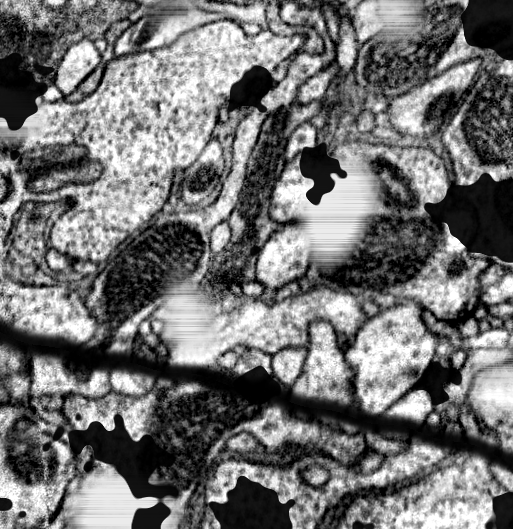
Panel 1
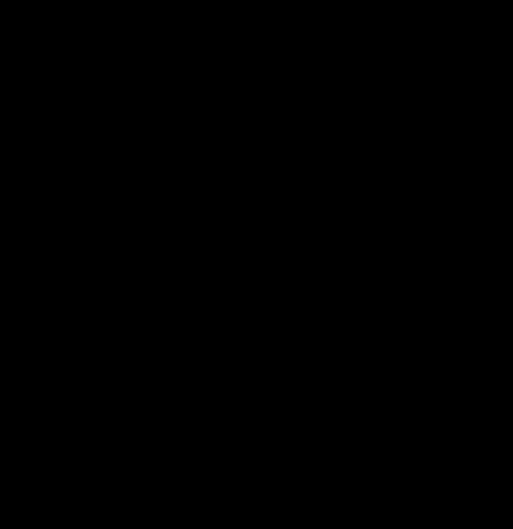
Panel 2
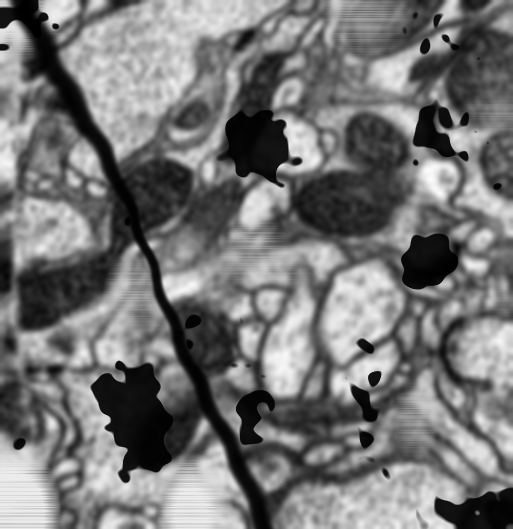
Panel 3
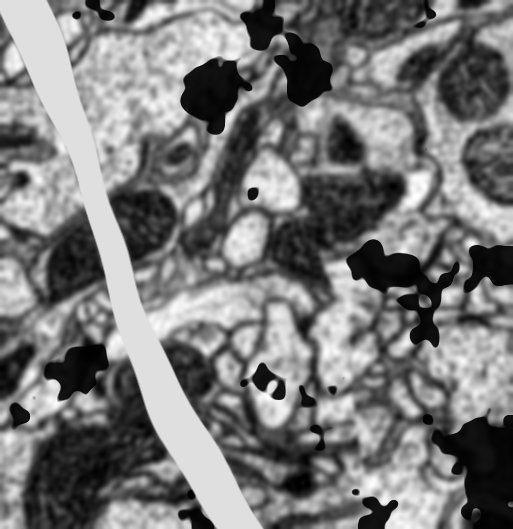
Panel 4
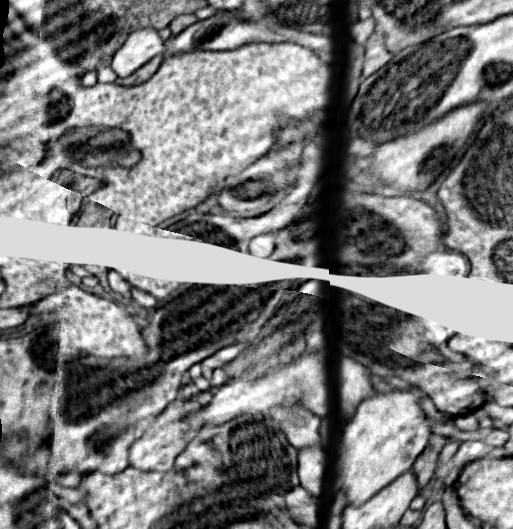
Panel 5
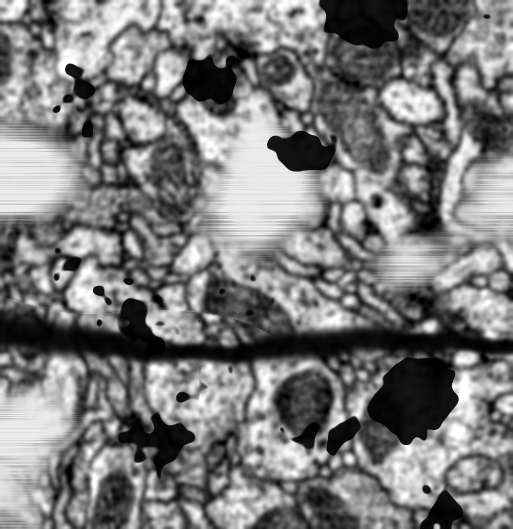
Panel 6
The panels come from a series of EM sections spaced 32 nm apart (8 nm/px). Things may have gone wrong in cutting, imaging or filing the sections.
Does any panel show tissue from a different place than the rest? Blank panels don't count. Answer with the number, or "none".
6

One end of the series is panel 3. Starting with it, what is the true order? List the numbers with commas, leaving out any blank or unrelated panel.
3, 5, 1, 4

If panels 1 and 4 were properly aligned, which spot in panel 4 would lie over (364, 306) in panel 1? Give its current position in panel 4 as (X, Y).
(320, 294)

